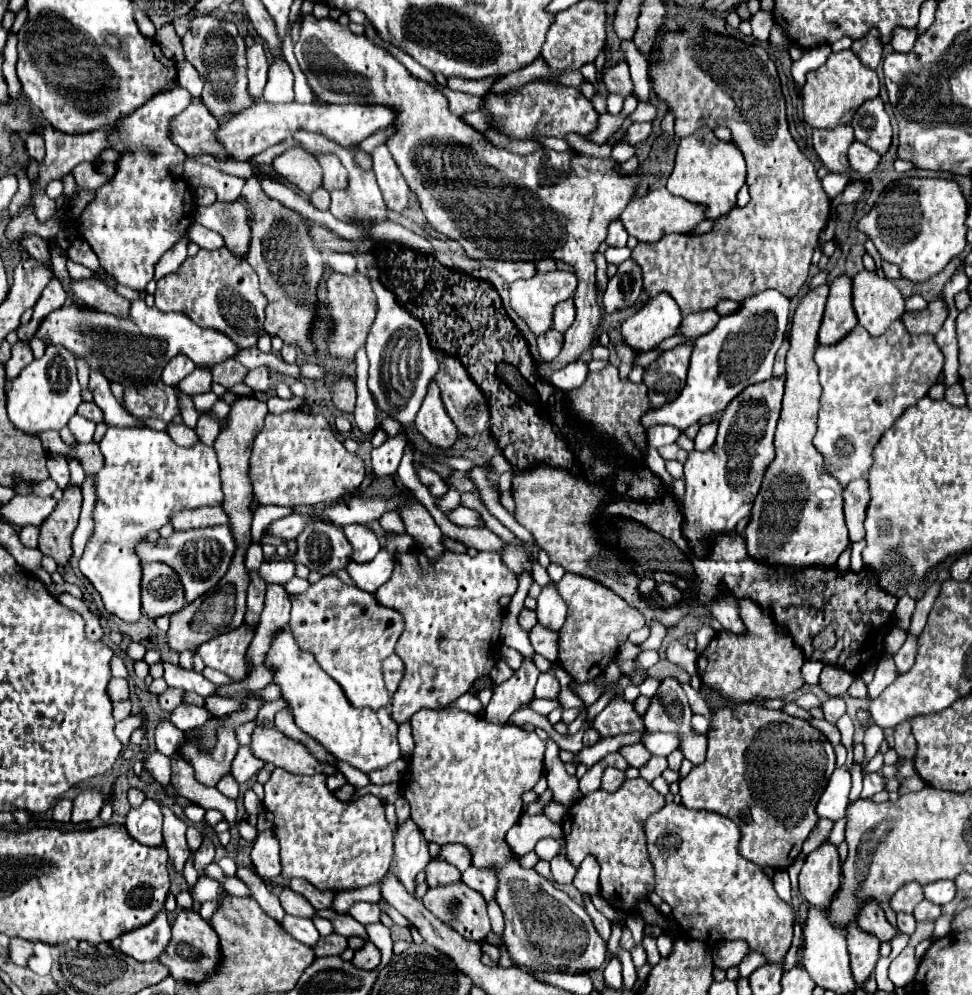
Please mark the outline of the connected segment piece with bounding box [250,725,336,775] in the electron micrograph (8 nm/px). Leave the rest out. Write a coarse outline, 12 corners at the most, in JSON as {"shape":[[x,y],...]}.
{"shape":[[258,725],[250,749],[264,763],[290,773],[326,775],[302,743]]}

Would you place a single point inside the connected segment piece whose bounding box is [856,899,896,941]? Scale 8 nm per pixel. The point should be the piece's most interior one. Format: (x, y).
(871, 918)

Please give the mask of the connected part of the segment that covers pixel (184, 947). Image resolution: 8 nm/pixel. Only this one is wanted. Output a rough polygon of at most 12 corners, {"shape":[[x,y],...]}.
{"shape":[[182,909],[158,961],[174,979],[206,979],[220,963],[210,921]]}

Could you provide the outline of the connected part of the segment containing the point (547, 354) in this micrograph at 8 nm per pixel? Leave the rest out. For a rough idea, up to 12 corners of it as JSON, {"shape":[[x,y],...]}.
{"shape":[[556,329],[538,335],[542,361],[556,359],[564,335]]}

